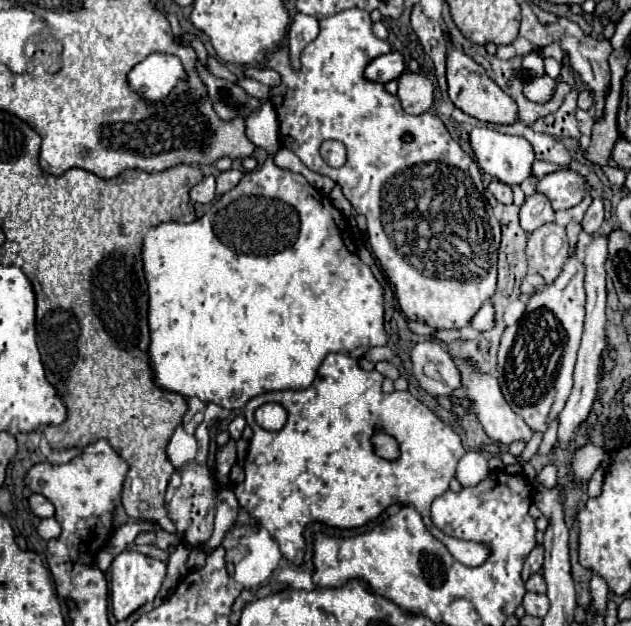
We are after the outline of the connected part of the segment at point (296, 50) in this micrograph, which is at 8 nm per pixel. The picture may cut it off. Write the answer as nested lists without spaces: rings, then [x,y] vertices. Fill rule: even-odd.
[[[296,14],[296,18],[290,24],[290,32],[288,32],[292,68],[300,68],[300,52],[306,48],[306,44],[310,44],[318,36],[318,32],[320,32],[320,26],[316,18],[308,14]]]

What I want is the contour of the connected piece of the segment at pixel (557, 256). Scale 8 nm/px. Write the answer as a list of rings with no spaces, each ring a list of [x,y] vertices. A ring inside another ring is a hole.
[[[558,224],[540,226],[528,236],[526,254],[530,268],[542,274],[546,284],[554,282],[570,256],[570,246],[564,228]]]

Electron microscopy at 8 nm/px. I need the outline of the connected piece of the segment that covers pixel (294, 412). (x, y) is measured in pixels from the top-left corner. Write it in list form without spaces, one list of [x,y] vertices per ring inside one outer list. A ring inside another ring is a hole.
[[[328,354],[310,388],[260,394],[246,404],[244,416],[250,428],[254,430],[254,436],[250,440],[248,456],[244,462],[246,480],[242,488],[234,490],[234,494],[240,506],[252,518],[262,528],[272,532],[272,538],[280,544],[282,556],[290,560],[292,564],[304,562],[304,554],[306,554],[304,530],[310,522],[322,522],[332,528],[352,530],[376,520],[390,504],[416,508],[428,532],[432,532],[432,536],[436,536],[458,562],[466,566],[480,566],[486,562],[490,554],[486,544],[444,536],[444,532],[440,532],[430,520],[432,500],[438,494],[444,494],[448,490],[450,480],[456,476],[456,464],[466,454],[462,446],[462,438],[450,426],[446,426],[428,406],[416,400],[408,390],[384,393],[380,372],[364,372],[358,366],[356,358],[350,358],[344,354]],[[266,402],[280,404],[288,414],[284,428],[278,432],[262,430],[254,422],[256,408]],[[378,428],[384,430],[388,436],[396,438],[400,446],[400,456],[396,460],[384,460],[374,452],[374,446],[370,440]]]

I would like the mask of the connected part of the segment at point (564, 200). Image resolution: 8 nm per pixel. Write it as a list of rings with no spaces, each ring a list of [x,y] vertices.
[[[562,168],[540,178],[538,192],[550,198],[554,210],[568,210],[582,202],[582,198],[590,192],[590,184],[578,172]]]

